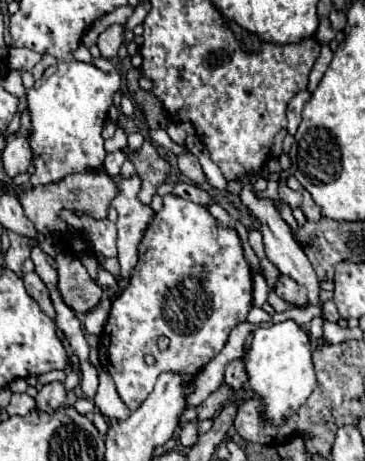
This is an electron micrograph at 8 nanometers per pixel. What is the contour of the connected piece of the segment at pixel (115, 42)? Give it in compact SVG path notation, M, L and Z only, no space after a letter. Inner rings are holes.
M111 25L105 33L99 35L99 49L105 59L113 59L117 55L117 49L123 45L125 39L125 25Z

